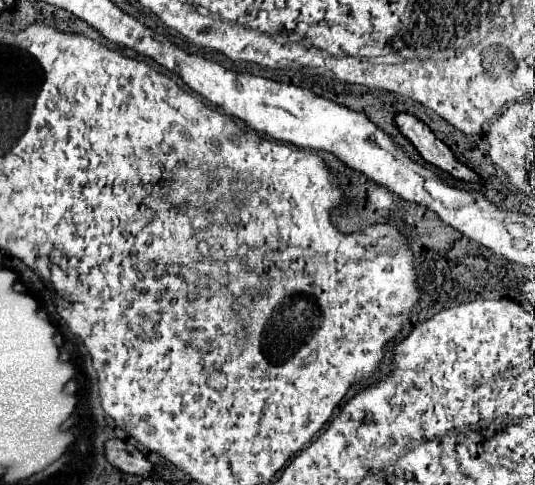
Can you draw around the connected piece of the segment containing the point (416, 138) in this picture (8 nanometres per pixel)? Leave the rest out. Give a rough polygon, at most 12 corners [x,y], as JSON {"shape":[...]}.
{"shape":[[397,115],[399,131],[427,163],[467,183],[481,181],[423,121]]}

